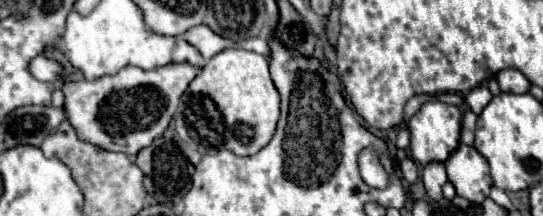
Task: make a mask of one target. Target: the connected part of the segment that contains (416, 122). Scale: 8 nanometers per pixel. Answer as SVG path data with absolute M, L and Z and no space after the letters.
M439 100L425 102L419 112L409 120L411 130L411 158L417 164L425 166L429 162L445 162L459 146L459 130L461 130L461 110L451 104L443 104Z

